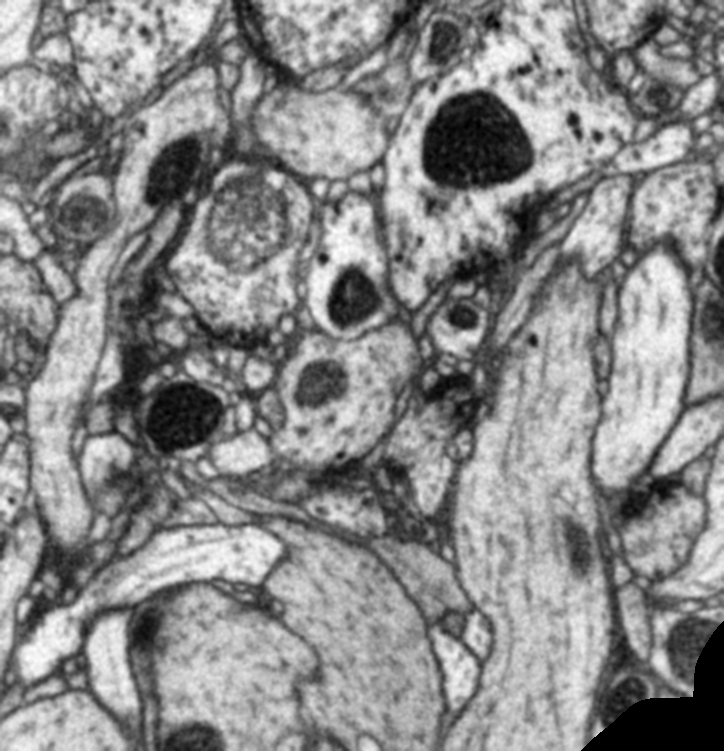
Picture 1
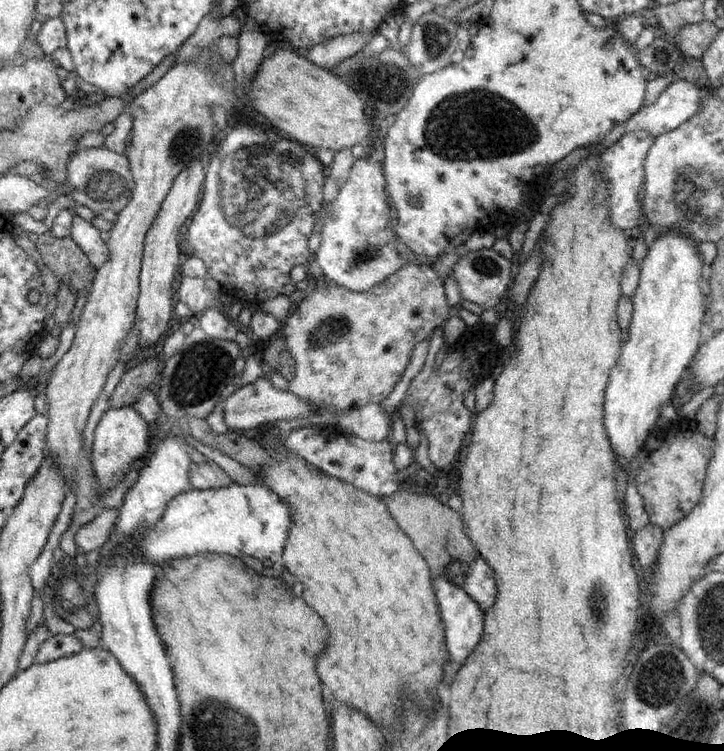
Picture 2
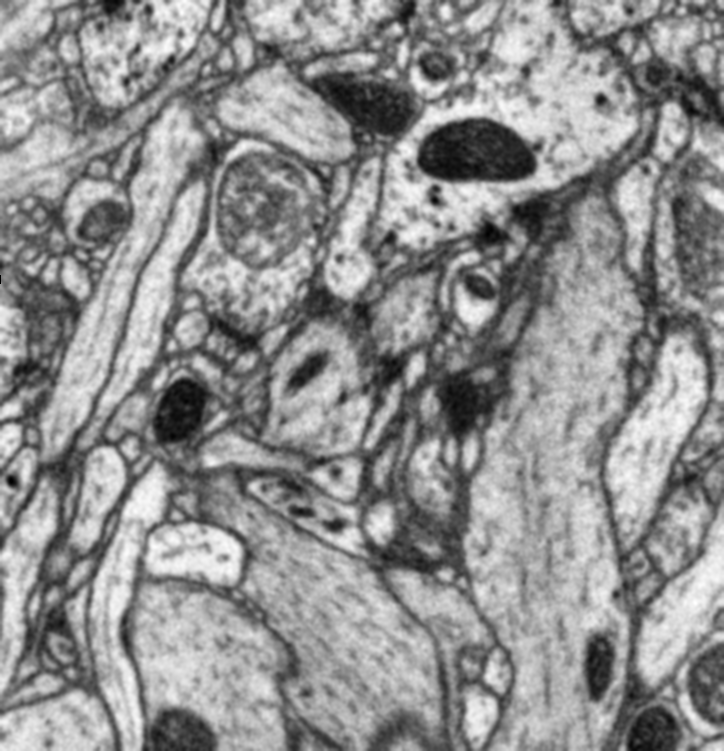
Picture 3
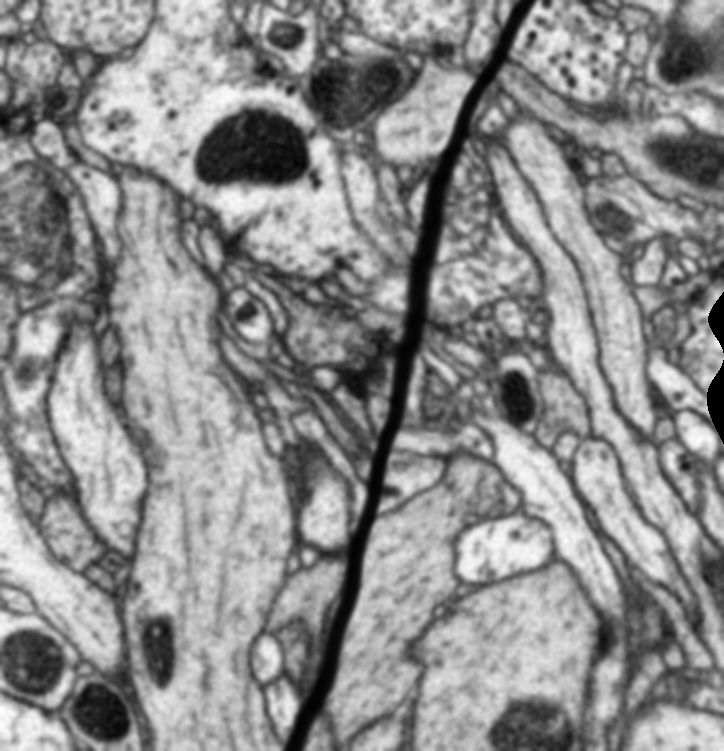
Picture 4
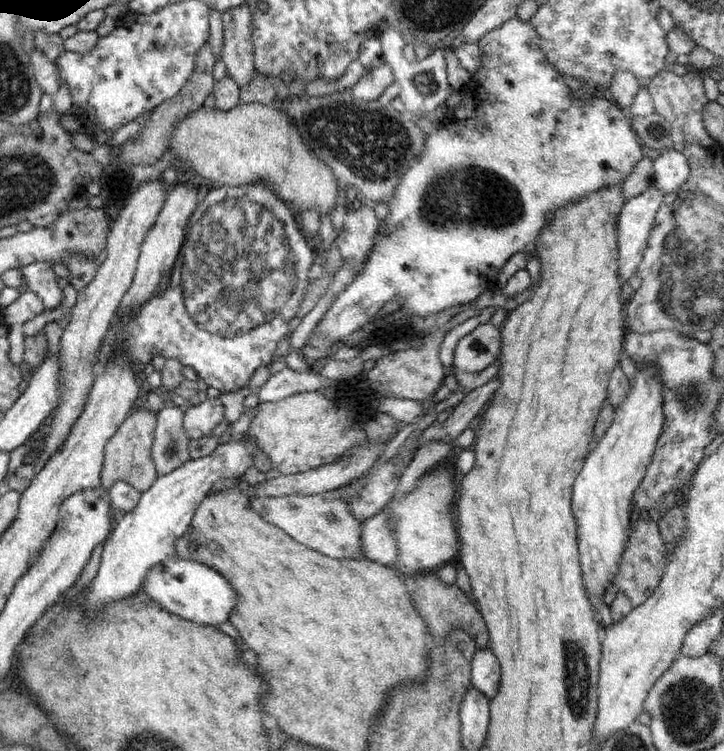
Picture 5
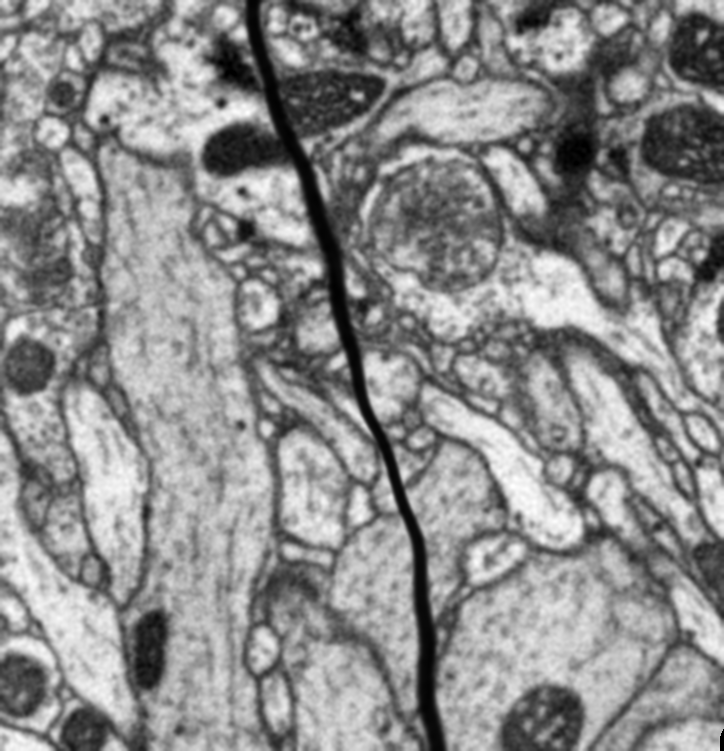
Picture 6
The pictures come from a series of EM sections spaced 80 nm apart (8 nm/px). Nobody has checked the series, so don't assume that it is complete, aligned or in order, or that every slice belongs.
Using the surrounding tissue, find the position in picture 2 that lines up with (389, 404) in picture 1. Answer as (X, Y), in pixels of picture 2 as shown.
(408, 353)

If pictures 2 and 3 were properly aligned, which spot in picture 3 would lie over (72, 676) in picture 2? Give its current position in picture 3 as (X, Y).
(58, 710)

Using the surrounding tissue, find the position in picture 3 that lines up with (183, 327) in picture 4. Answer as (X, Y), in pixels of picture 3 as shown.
(557, 320)

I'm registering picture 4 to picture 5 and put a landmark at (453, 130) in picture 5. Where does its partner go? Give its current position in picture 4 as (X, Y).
(258, 78)

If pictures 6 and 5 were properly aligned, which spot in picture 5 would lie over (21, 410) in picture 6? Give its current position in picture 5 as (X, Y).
(691, 440)

